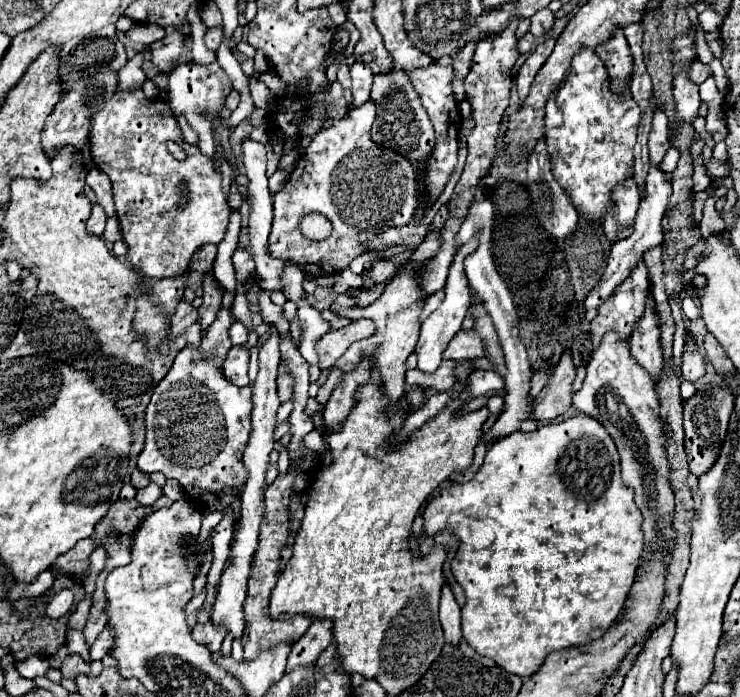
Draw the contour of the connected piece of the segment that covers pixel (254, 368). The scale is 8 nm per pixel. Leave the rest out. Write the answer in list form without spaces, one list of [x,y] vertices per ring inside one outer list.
[[[256,344],[253,348],[251,348],[250,351],[250,360],[249,360],[249,385],[251,386],[254,383],[254,380],[256,379],[256,376],[258,374],[258,353],[259,353],[259,345]]]

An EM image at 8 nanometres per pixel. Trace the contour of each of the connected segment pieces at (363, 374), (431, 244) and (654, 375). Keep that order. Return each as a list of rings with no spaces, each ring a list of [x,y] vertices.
[[[368,360],[360,364],[358,370],[352,374],[344,374],[342,384],[332,392],[326,408],[324,408],[324,426],[326,428],[336,428],[340,426],[350,410],[356,406],[356,392],[360,386],[364,386],[370,380],[370,366]]]
[[[428,232],[426,242],[422,242],[422,244],[416,248],[416,252],[410,256],[412,262],[414,262],[414,264],[424,264],[424,260],[428,260],[430,256],[436,254],[438,246],[440,246],[440,244],[438,244],[438,232]]]
[[[648,296],[648,304],[646,304],[646,312],[640,318],[640,324],[636,326],[636,334],[632,334],[630,344],[630,352],[634,356],[634,360],[650,374],[650,378],[654,380],[654,384],[658,382],[658,376],[662,374],[662,348],[660,348],[660,330],[656,328],[656,318],[652,312],[654,298]]]

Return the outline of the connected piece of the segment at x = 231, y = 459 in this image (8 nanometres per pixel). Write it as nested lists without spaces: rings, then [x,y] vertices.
[[[220,310],[218,318],[212,322],[212,326],[202,334],[200,350],[182,348],[170,368],[170,372],[164,376],[164,380],[156,386],[152,392],[152,398],[146,408],[146,440],[144,450],[138,454],[136,466],[140,472],[162,472],[166,478],[176,478],[186,496],[194,502],[200,502],[200,506],[208,504],[216,510],[224,510],[228,504],[234,506],[236,516],[240,516],[240,494],[238,486],[244,482],[244,464],[240,464],[240,456],[244,454],[244,444],[248,444],[248,428],[250,426],[250,412],[252,412],[252,388],[244,386],[238,388],[232,382],[226,380],[222,372],[222,362],[232,348],[232,342],[228,338],[228,328],[234,322],[230,316],[230,310]]]

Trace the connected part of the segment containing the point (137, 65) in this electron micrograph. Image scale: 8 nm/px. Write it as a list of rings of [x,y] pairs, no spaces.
[[[138,52],[134,58],[130,58],[128,62],[126,62],[126,66],[124,68],[120,68],[118,72],[116,72],[116,76],[118,76],[118,86],[116,86],[116,90],[132,90],[132,88],[138,88],[138,86],[142,86],[144,82],[146,82],[146,76],[144,76],[144,72],[142,72],[142,60],[144,60],[144,56]]]

